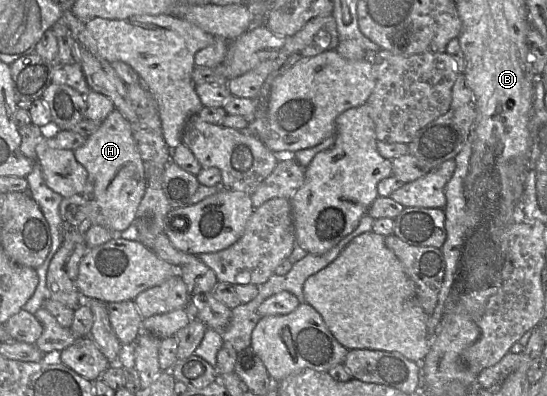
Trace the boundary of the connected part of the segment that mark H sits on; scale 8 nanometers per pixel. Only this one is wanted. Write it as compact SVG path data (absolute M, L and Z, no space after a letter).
M116 108L101 123L85 144L74 150L76 160L88 172L83 196L91 204L89 224L111 230L116 236L134 223L138 206L146 190L145 161L133 138L132 124Z

